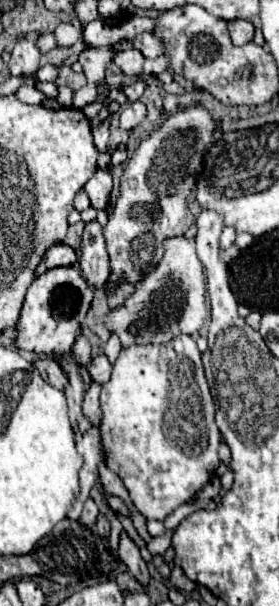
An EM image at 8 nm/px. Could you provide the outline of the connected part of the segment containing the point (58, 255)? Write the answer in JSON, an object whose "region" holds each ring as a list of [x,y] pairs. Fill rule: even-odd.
{"region":[[[63,243],[53,245],[53,247],[47,249],[47,253],[43,255],[43,263],[47,265],[47,269],[63,267],[63,265],[73,265],[75,261],[77,261],[75,251],[73,251],[69,245],[63,245]]]}

